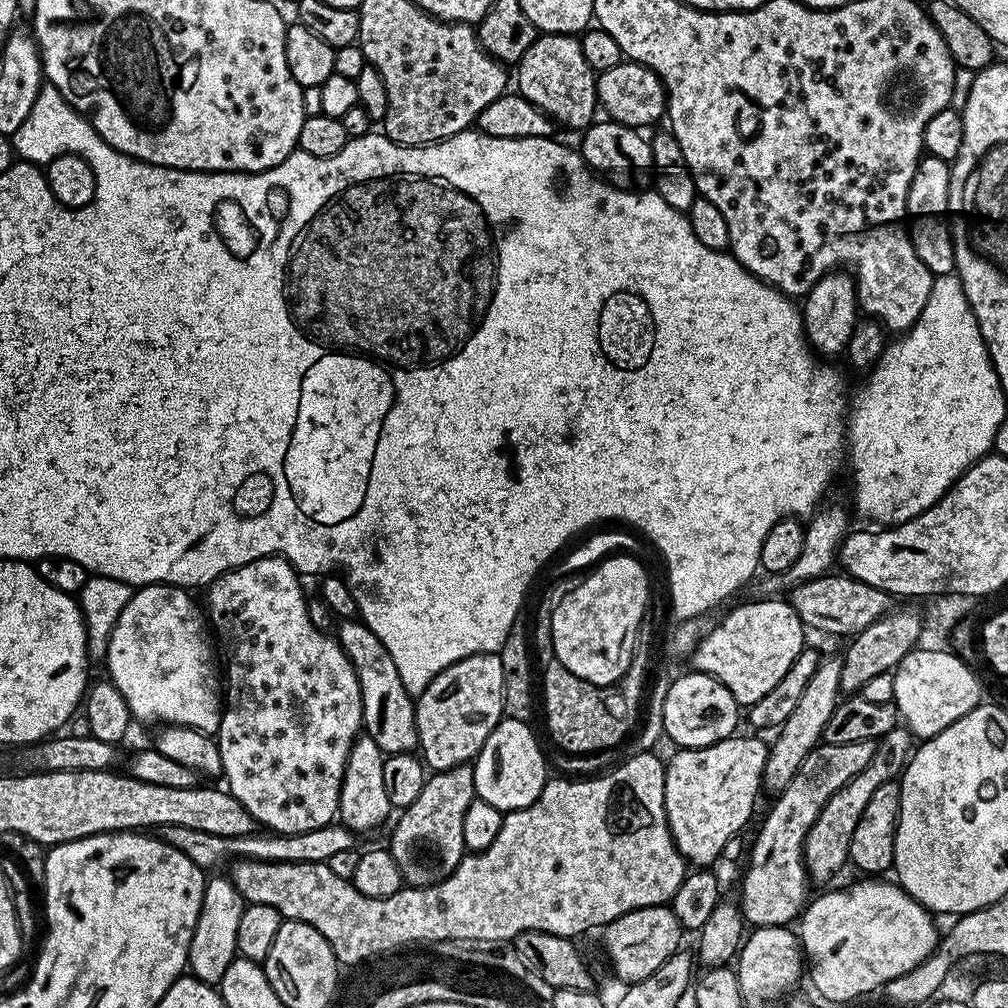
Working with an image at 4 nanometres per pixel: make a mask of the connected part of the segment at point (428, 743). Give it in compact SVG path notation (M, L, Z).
M479 652L446 666L414 703L418 752L432 772L475 761L486 738L505 719L502 658L494 652Z

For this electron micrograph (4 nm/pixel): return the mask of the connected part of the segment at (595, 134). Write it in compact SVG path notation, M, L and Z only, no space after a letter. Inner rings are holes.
M597 119L583 129L584 136L578 143L578 151L593 172L609 184L625 190L648 190L653 187L654 158L649 137L643 131L631 128L617 120Z

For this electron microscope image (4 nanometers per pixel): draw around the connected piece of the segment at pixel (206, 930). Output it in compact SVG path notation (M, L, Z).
M216 874L204 885L202 894L202 910L198 914L198 922L194 926L194 934L188 947L188 968L191 975L204 984L219 985L233 960L237 959L236 935L238 921L242 918L242 910L246 903L244 895L232 885L227 875Z

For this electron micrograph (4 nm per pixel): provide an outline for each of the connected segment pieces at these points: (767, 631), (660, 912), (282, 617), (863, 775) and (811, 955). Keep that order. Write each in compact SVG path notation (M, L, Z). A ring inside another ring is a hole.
M784 598L760 599L764 600L752 600L730 609L717 624L708 628L690 656L695 671L718 678L741 706L750 706L758 702L758 698L766 698L806 647L806 626L791 603Z
M671 907L639 908L622 914L614 922L604 925L604 952L612 968L628 984L637 984L642 978L650 978L666 958L676 956L680 948L682 929Z
M263 556L258 558L254 562L249 564L243 564L237 568L230 569L229 572L225 572L224 575L219 576L211 584L207 585L206 592L208 592L208 608L206 604L206 616L210 621L211 627L214 629L215 635L225 640L224 648L228 651L228 672L226 668L226 707L223 709L220 717L220 731L215 737L215 742L220 748L222 754L222 776L223 779L228 779L226 784L227 791L232 793L234 798L238 798L238 802L242 802L242 806L246 806L246 810L252 815L253 821L257 825L265 824L267 831L272 834L283 834L289 836L290 834L298 834L299 832L305 832L306 830L314 830L315 828L321 828L327 824L333 823L337 819L338 809L340 806L340 787L342 786L342 778L344 777L344 771L346 770L346 758L350 754L352 749L352 743L356 740L357 736L361 735L364 726L364 715L362 714L362 694L360 693L360 683L356 677L356 671L354 666L350 662L350 658L342 650L342 646L338 643L335 635L329 634L328 636L324 632L319 632L316 629L314 621L308 617L308 604L304 601L304 588L300 585L301 577L298 575L295 568L292 567L292 563L285 560L283 556Z
M898 726L890 730L878 741L874 758L861 770L842 790L838 790L826 802L826 806L818 814L814 826L810 826L810 834L804 843L804 867L813 881L824 884L843 864L849 863L850 842L854 838L854 830L866 811L866 805L878 790L878 786L886 786L886 782L896 780L903 773L904 767L914 751L914 737L907 727ZM913 743L913 744L912 744Z
M884 878L860 879L864 880L818 897L816 904L814 900L805 907L798 920L798 935L810 976L812 972L812 984L836 1004L856 1000L875 988L883 989L884 983L896 974L914 970L936 951L942 939L941 933L936 933L933 913L899 883L887 884ZM872 908L896 908L896 948Z

